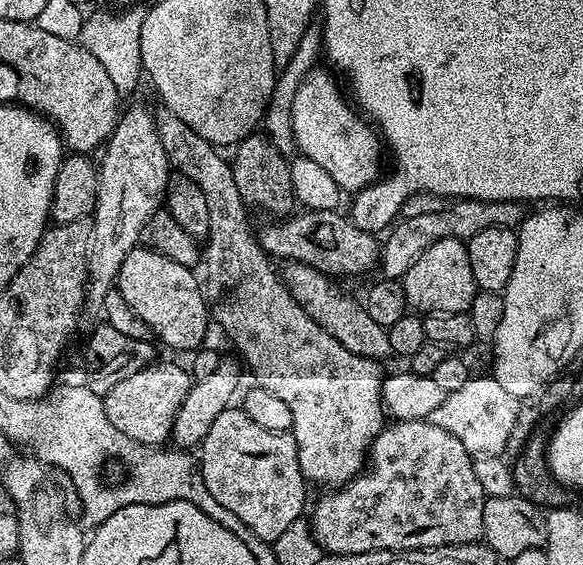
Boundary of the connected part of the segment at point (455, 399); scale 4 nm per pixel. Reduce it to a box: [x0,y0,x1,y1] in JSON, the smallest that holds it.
[429,379,519,457]

